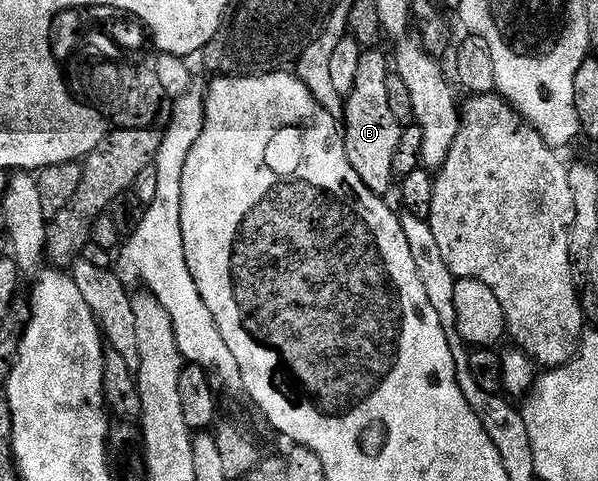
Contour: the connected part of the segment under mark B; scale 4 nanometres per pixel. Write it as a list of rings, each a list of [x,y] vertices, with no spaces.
[[[368,47],[361,52],[358,59],[358,75],[352,92],[347,94],[346,104],[342,109],[342,136],[344,150],[350,159],[350,167],[358,173],[371,193],[387,194],[387,189],[394,185],[394,150],[398,148],[400,124],[394,119],[394,111],[390,111],[390,95],[388,79],[390,61],[379,53],[379,48]]]

